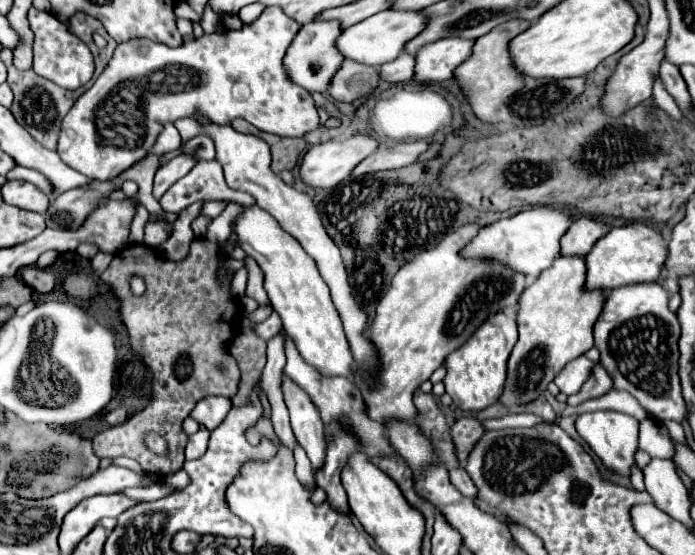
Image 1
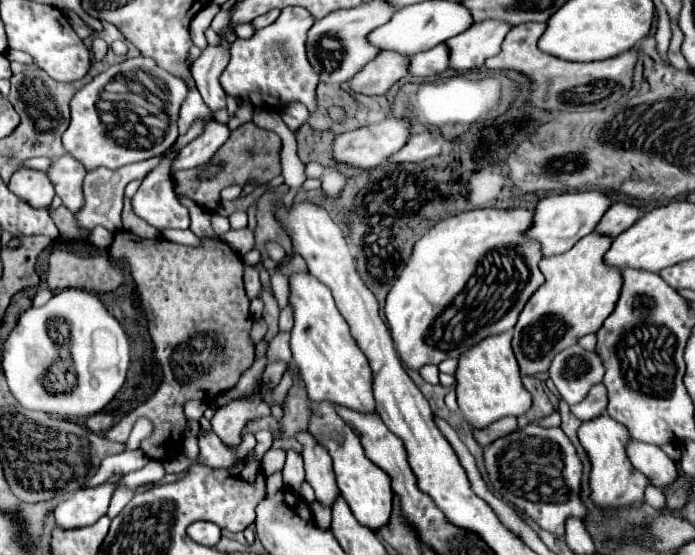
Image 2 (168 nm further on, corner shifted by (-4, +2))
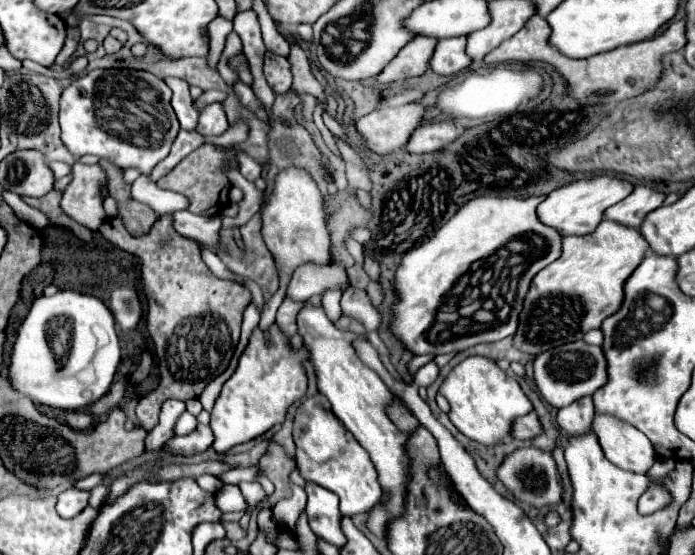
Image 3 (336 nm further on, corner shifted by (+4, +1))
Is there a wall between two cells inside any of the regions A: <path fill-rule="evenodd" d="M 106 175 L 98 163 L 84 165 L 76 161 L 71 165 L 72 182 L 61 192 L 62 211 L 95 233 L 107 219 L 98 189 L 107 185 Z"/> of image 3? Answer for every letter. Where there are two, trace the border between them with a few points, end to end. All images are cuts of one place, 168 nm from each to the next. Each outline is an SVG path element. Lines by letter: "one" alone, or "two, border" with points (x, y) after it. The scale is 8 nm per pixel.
A: one

